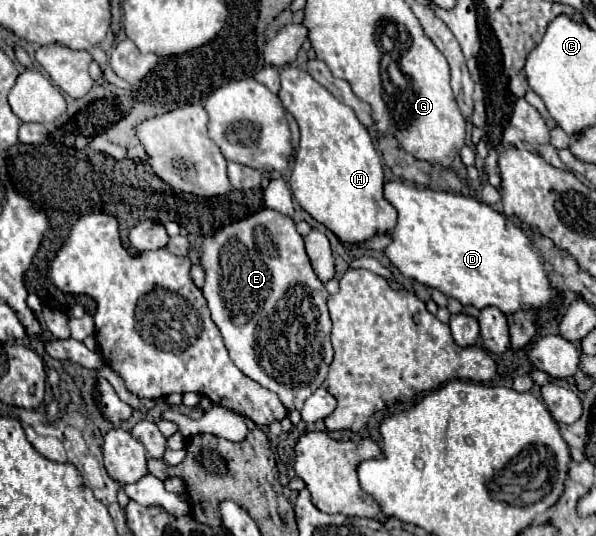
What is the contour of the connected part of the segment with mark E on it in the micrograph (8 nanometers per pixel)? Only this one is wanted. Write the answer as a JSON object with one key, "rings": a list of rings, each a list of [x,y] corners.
{"rings":[[[269,208],[257,212],[257,214],[241,220],[241,222],[233,222],[233,224],[225,226],[223,230],[219,230],[213,236],[203,240],[203,246],[201,246],[201,264],[203,264],[205,276],[207,276],[205,286],[203,286],[203,294],[207,298],[207,304],[209,304],[209,310],[211,310],[211,318],[219,326],[221,334],[223,334],[225,346],[227,346],[229,356],[235,362],[235,366],[243,374],[247,374],[251,380],[255,380],[261,386],[277,392],[287,410],[301,410],[303,402],[325,382],[329,364],[333,362],[333,346],[331,346],[331,318],[329,318],[329,312],[327,312],[327,298],[329,298],[329,294],[327,294],[323,282],[315,276],[315,272],[311,268],[311,262],[309,262],[309,258],[305,254],[305,248],[303,248],[303,238],[295,230],[295,222],[291,218],[275,212],[275,210],[269,210]]]}

